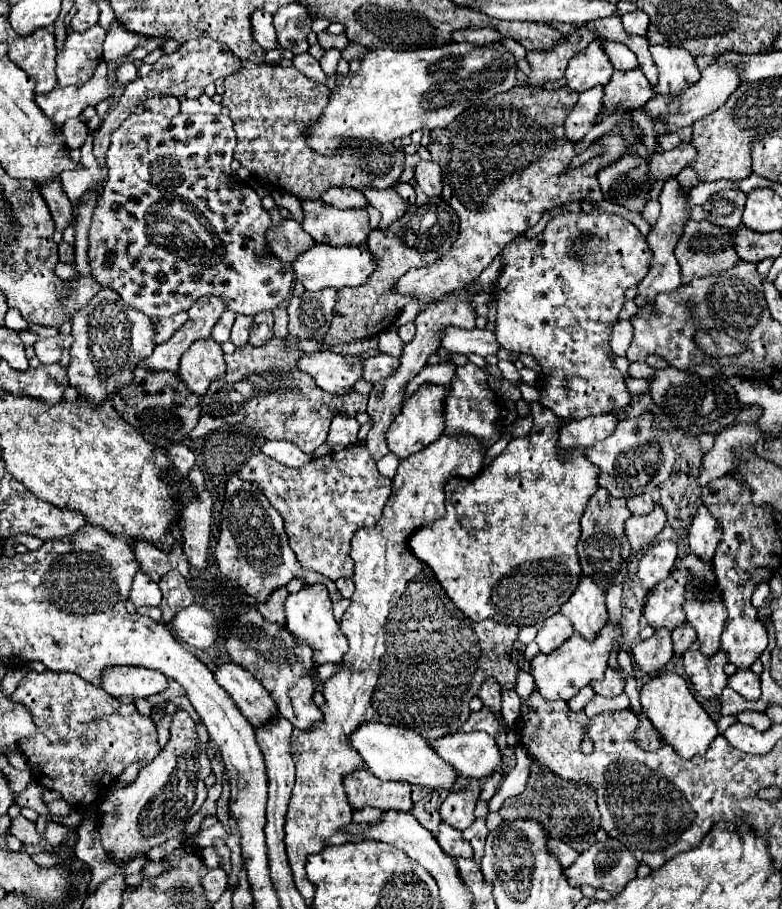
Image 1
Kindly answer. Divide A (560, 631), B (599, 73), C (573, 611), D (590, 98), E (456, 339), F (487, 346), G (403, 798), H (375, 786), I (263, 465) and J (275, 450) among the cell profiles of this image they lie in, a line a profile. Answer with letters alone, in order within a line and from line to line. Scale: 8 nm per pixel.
A
B
C
D
E F
G H
I
J

